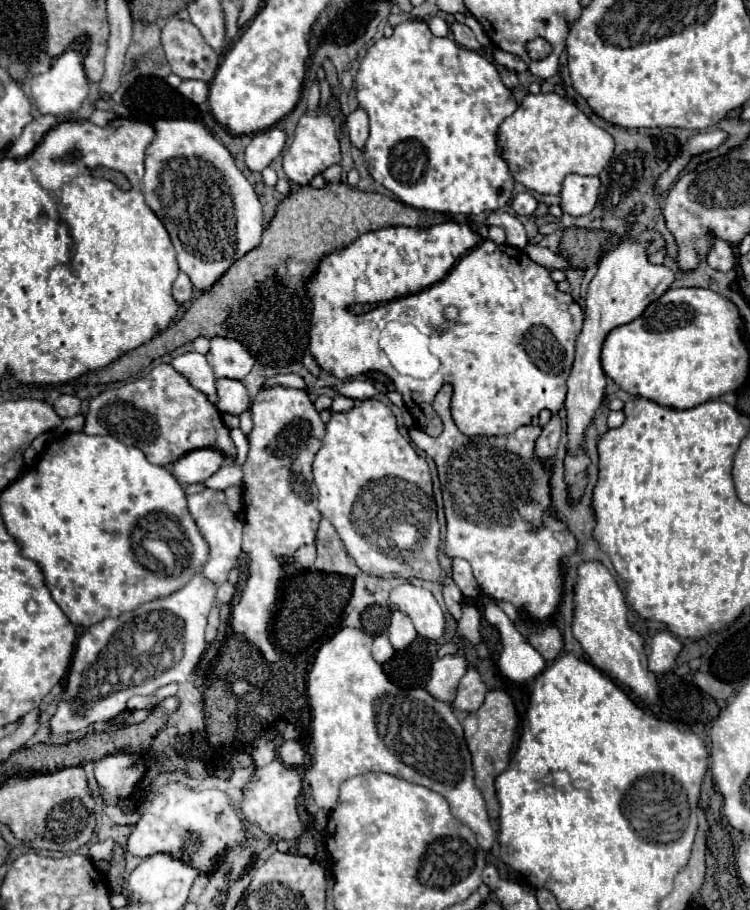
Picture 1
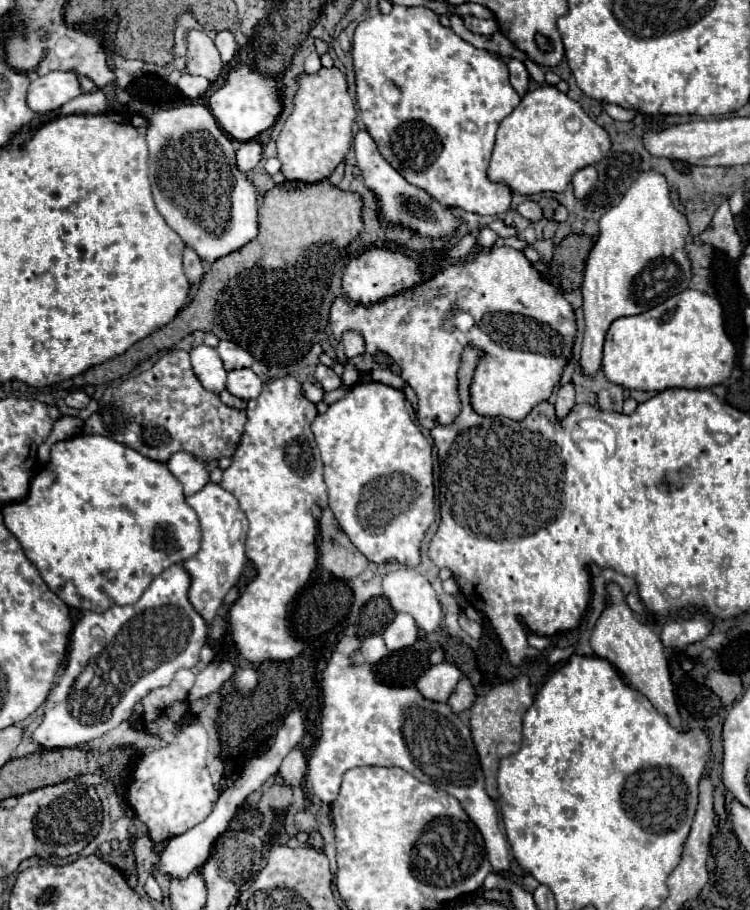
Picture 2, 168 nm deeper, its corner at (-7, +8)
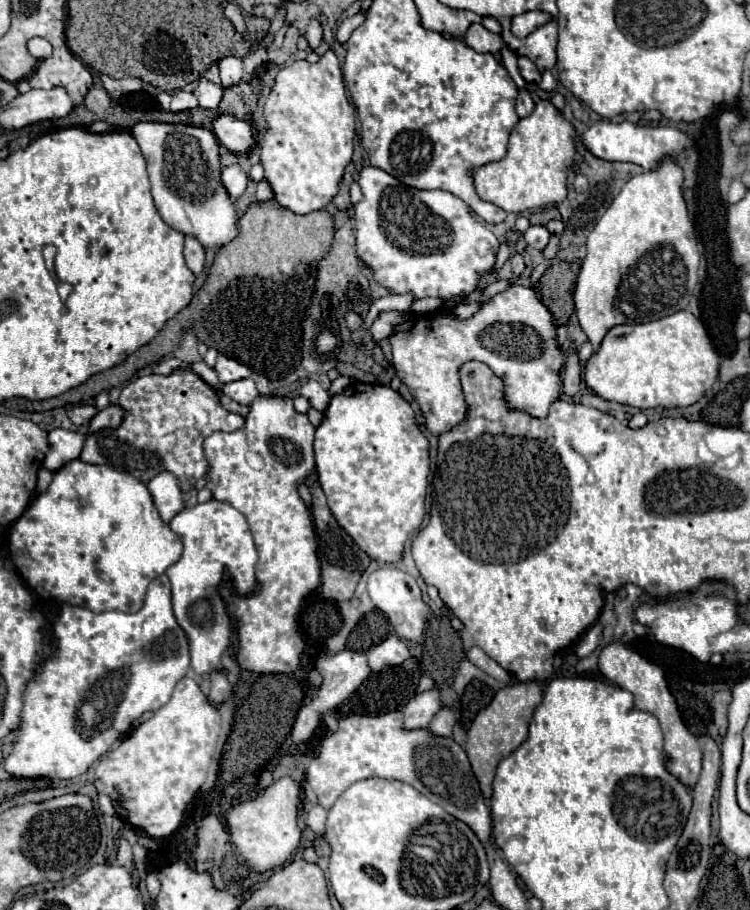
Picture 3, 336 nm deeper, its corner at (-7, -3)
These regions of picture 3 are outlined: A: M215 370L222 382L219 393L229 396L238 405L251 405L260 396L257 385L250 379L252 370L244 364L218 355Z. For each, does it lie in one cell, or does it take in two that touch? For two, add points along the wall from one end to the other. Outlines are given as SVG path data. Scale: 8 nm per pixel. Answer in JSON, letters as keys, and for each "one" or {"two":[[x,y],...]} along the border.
{"A":{"two":[[249,378],[246,377],[222,383]]}}

